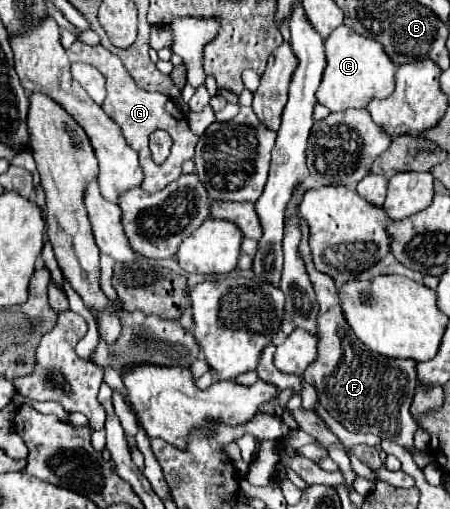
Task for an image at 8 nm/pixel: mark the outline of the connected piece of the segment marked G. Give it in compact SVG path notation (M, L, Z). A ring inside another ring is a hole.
M75 41L67 49L67 53L69 53L71 61L83 61L83 63L95 65L103 73L103 77L107 79L107 97L105 97L101 107L121 127L127 143L139 153L141 169L145 173L141 189L145 189L149 193L155 193L155 191L163 189L167 183L175 181L181 175L181 163L185 159L193 157L193 151L195 151L195 145L197 145L197 139L199 139L195 133L191 133L191 129L187 125L187 117L183 117L181 109L169 97L165 97L161 93L149 93L149 91L143 91L141 87L137 87L135 81L131 79L131 75L127 73L127 69L123 67L121 59L101 45L91 47L91 45L85 45L81 41ZM157 129L165 129L173 139L171 155L167 157L167 161L163 165L153 163L151 151L149 151L149 135Z

